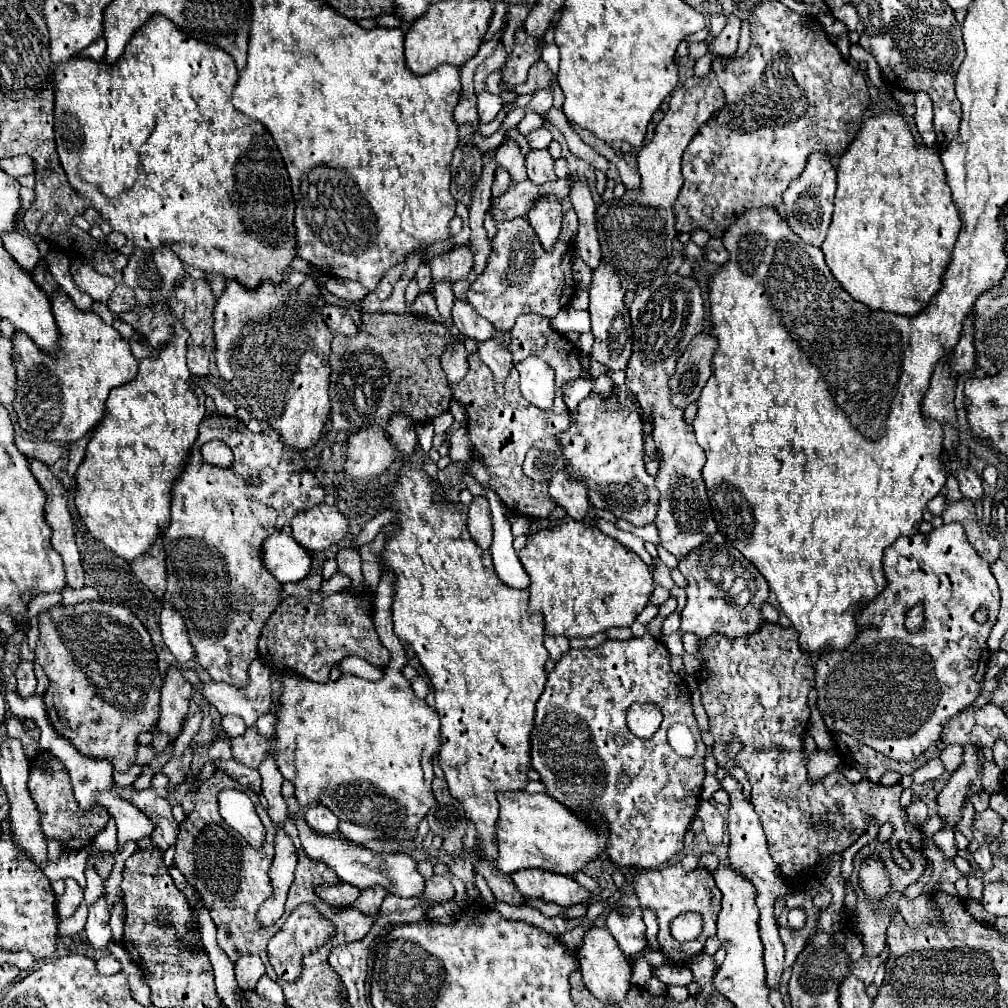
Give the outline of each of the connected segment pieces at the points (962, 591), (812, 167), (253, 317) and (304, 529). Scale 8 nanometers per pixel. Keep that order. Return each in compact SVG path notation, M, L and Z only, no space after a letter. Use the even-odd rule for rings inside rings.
M960 523L942 525L928 535L916 533L896 539L894 545L884 551L882 563L888 585L856 613L860 633L846 649L824 649L828 653L824 653L814 667L818 709L830 731L844 731L894 761L912 763L940 737L944 721L972 705L980 695L986 661L990 657L986 639L998 617L1000 591L990 563L976 553ZM916 603L924 603L924 623L916 633L910 633L904 619L906 611ZM982 605L988 607L988 621L976 623L972 615Z
M812 153L804 173L792 181L792 185L784 191L784 207L786 219L796 235L800 235L808 245L820 247L826 239L826 231L832 221L832 207L834 207L834 193L836 193L836 171L830 163L830 157L824 153Z
M236 279L226 283L222 297L214 307L214 337L216 337L216 365L222 379L226 379L238 393L248 401L252 415L264 425L276 429L282 435L284 445L294 449L310 449L318 439L320 431L330 415L330 343L332 333L328 331L322 315L298 299L298 291L288 281L264 281L256 289L246 289Z
M324 503L304 509L292 519L290 525L294 541L310 553L326 551L330 545L342 541L348 531L346 517L336 507Z

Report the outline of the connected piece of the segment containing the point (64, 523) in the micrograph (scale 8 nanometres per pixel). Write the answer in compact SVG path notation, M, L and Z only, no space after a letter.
M32 459L30 461L30 471L32 475L36 477L36 481L40 483L40 487L44 489L46 493L46 503L44 503L44 517L48 521L48 525L52 527L52 549L56 549L56 553L60 553L62 561L64 561L64 569L66 569L66 587L72 587L72 589L82 589L84 587L84 571L82 571L82 565L80 565L80 553L78 553L78 547L74 543L74 527L72 527L72 517L70 517L70 511L68 511L68 493L66 489L62 487L62 483L52 475L52 471L38 459Z

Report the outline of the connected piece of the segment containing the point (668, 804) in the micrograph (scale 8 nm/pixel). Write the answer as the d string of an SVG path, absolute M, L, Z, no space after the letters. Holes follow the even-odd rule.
M644 633L630 641L604 641L594 649L568 649L548 673L546 687L536 703L532 739L530 739L530 767L540 773L546 795L562 803L566 809L584 817L594 827L604 823L608 827L608 845L604 855L620 867L660 867L670 861L684 847L684 835L690 821L696 817L698 799L702 791L704 753L696 719L692 713L690 689L684 679L672 673L670 653L662 641ZM632 703L654 703L660 707L664 721L650 739L638 739L628 731L626 711ZM674 723L684 723L696 737L696 755L684 759L674 753L666 739L666 731Z

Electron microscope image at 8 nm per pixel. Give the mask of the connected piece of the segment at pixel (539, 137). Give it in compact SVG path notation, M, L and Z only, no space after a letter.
M540 127L540 129L532 131L532 133L528 133L526 141L528 141L530 149L546 149L550 145L550 141L552 141L552 133L550 133L548 127Z

